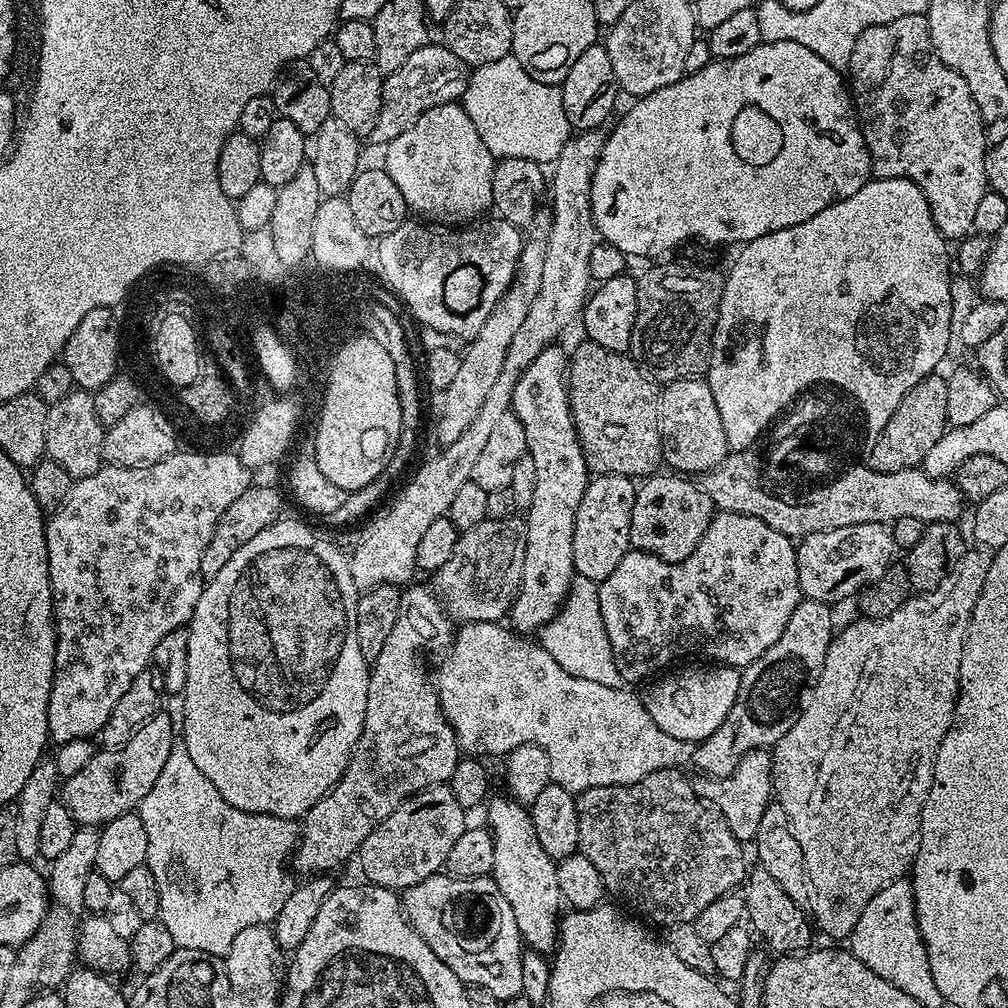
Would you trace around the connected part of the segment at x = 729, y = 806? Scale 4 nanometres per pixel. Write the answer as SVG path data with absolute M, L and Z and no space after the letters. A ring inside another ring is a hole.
M767 748L750 750L738 761L730 775L712 778L707 782L709 784L702 788L702 795L708 803L716 806L722 818L726 818L730 834L741 842L755 841L762 814L766 814L766 806L774 800L771 751Z

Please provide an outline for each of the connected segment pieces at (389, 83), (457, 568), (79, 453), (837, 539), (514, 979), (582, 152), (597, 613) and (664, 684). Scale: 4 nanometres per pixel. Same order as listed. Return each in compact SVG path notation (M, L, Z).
M429 42L414 50L414 54L410 54L410 58L406 58L406 62L398 66L398 70L384 76L382 106L378 110L378 122L374 122L370 140L380 144L379 146L386 146L426 110L438 104L459 101L468 85L469 75L469 66L452 54L443 43Z
M486 518L478 522L478 526L460 532L454 554L446 558L444 565L431 577L430 584L449 617L460 622L500 622L509 615L516 601L525 558L524 524L516 518Z
M71 390L61 400L49 403L45 420L45 448L47 459L53 460L72 478L89 476L102 466L100 446L104 441L105 425L94 410L92 396L84 390Z
M862 522L858 526L842 526L838 530L815 532L803 537L796 544L796 565L798 566L798 582L801 595L805 599L836 604L838 600L855 597L867 584L872 584L886 574L886 570L894 562L897 555L896 543L887 524Z
M437 874L418 882L414 886L403 889L402 907L407 915L408 923L454 970L454 974L465 985L477 984L489 988L502 1002L519 996L522 993L522 941L518 922L514 918L514 910L510 910L510 902L506 902L506 894L498 890L496 881L491 875L486 876L458 876L455 874Z
M580 130L569 136L566 146L562 146L562 154L554 161L554 167L550 172L550 192L552 188L552 229L546 233L546 259L542 265L542 282L538 282L538 290L528 307L526 318L522 321L522 326L518 326L514 338L510 338L510 346L506 350L506 358L502 362L502 374L494 381L494 386L490 389L490 394L486 394L486 399L482 401L482 407L478 409L478 414L474 414L474 422L454 438L454 442L443 445L437 456L432 456L408 481L404 484L404 489L389 502L385 508L380 508L367 517L364 529L360 532L360 537L356 540L352 552L348 556L350 566L350 578L354 578L357 589L367 590L377 588L379 584L394 584L404 586L413 579L412 572L417 571L416 555L418 554L418 542L422 539L422 533L429 528L430 522L434 518L445 515L448 507L454 502L454 494L462 490L462 486L467 480L472 478L472 467L474 462L478 462L478 454L486 450L486 441L490 438L494 425L498 423L498 418L502 418L512 407L512 395L514 386L518 378L546 347L553 343L552 340L559 332L564 332L572 323L581 319L584 302L590 295L590 289L594 281L590 274L590 254L594 246L598 243L598 233L596 223L592 221L592 207L590 206L590 186L592 185L592 175L596 169L596 163L600 157L600 151L606 139L605 133L600 130Z
M573 575L568 596L565 598L564 603L560 605L559 610L556 611L556 617L539 629L538 642L560 663L562 670L566 670L566 674L586 678L586 682L602 682L602 686L621 687L620 671L614 662L610 638L606 634L606 626L602 622L597 581Z
M727 666L704 667L708 668L665 671L657 675L647 685L649 688L642 692L642 699L650 718L654 718L654 722L658 722L658 727L666 730L670 738L689 742L710 738L710 734L714 734L714 730L718 730L722 722L726 722L726 714L730 714L730 706L734 706L734 698L738 698L740 672L737 669Z

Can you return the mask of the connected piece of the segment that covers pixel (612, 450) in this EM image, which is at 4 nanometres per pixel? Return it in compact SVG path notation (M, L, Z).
M589 339L583 343L570 352L566 379L572 421L589 473L633 478L653 475L664 454L658 430L657 381L631 355L606 350Z

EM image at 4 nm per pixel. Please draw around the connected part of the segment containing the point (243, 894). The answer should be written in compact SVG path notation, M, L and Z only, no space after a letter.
M183 742L173 743L169 757L162 765L162 774L158 774L158 782L154 782L150 794L146 794L146 798L142 798L138 811L142 818L142 826L146 826L146 863L154 874L154 882L158 882L158 890L160 891L158 919L166 926L166 930L170 930L177 948L202 950L206 954L214 954L223 958L230 950L230 942L234 942L234 938L238 938L238 934L243 928L255 924L267 925L275 920L284 897L294 887L293 873L288 865L298 839L298 828L293 821L283 820L277 816L262 814L261 812L243 812L230 806L230 802L226 802L226 798L222 798L222 794L218 794L218 790L214 790L214 782L210 782L210 778L206 778L206 774L202 774L202 770L198 770L198 766L194 766Z

